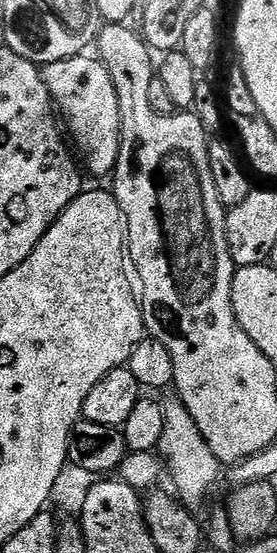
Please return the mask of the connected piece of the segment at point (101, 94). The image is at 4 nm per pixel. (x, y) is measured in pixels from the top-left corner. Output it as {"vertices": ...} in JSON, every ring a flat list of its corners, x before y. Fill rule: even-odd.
{"vertices":[[78,54,68,60,56,60,56,64,41,67,41,72,50,93,50,101,54,103,68,134,70,129,73,149,85,173,113,175,120,156,122,117,112,76,108,76,105,66,97,57,86,54]]}

